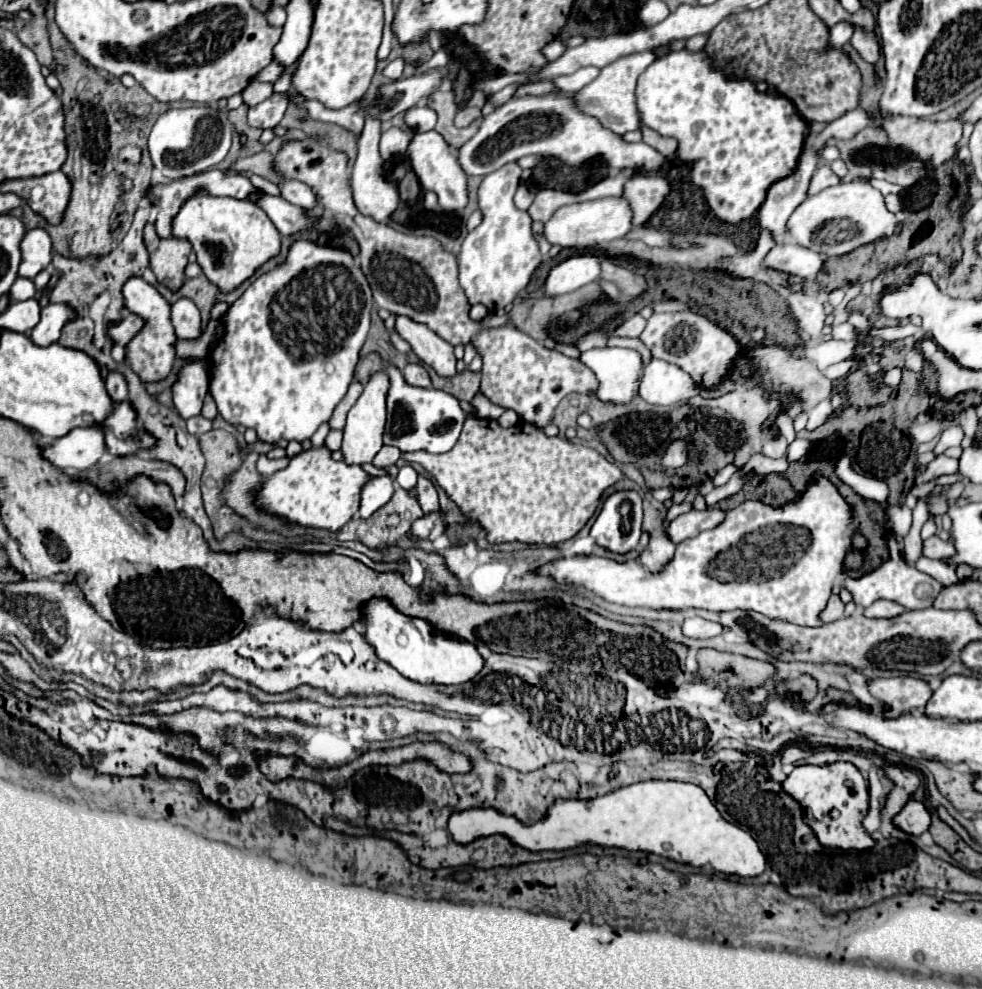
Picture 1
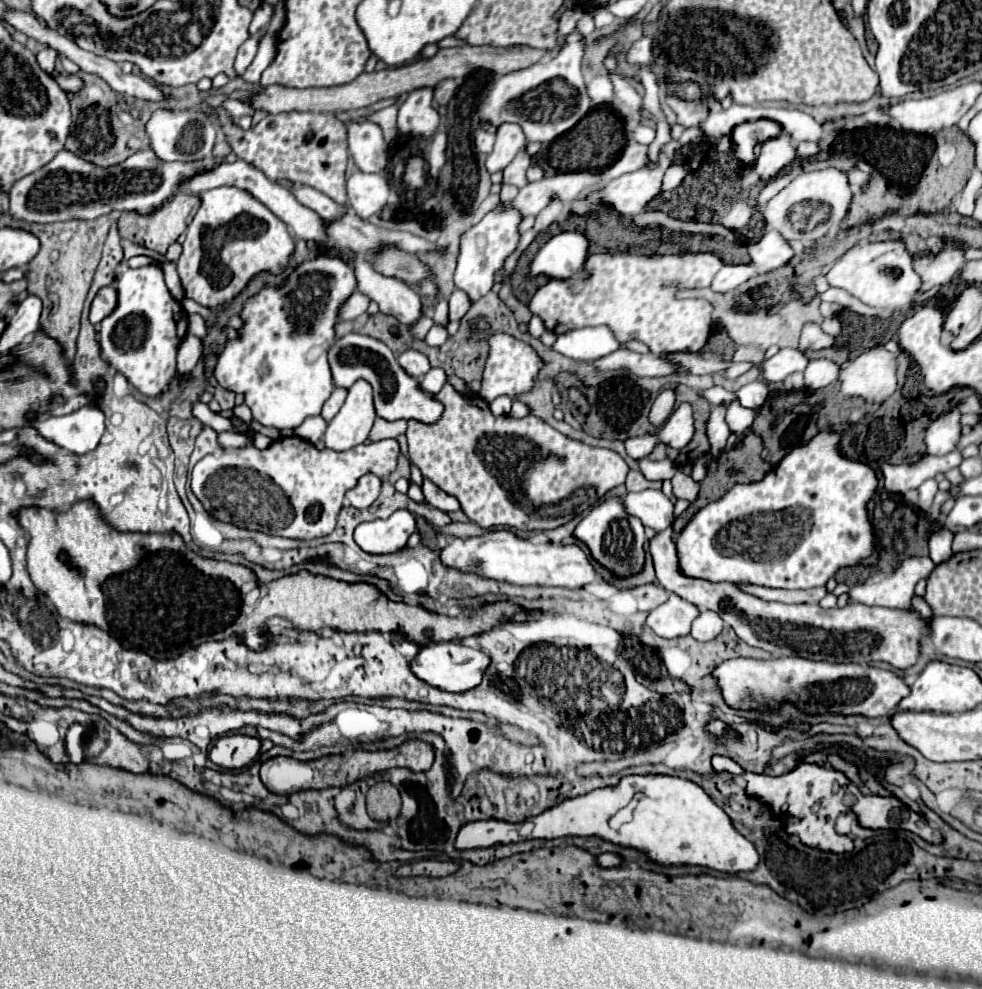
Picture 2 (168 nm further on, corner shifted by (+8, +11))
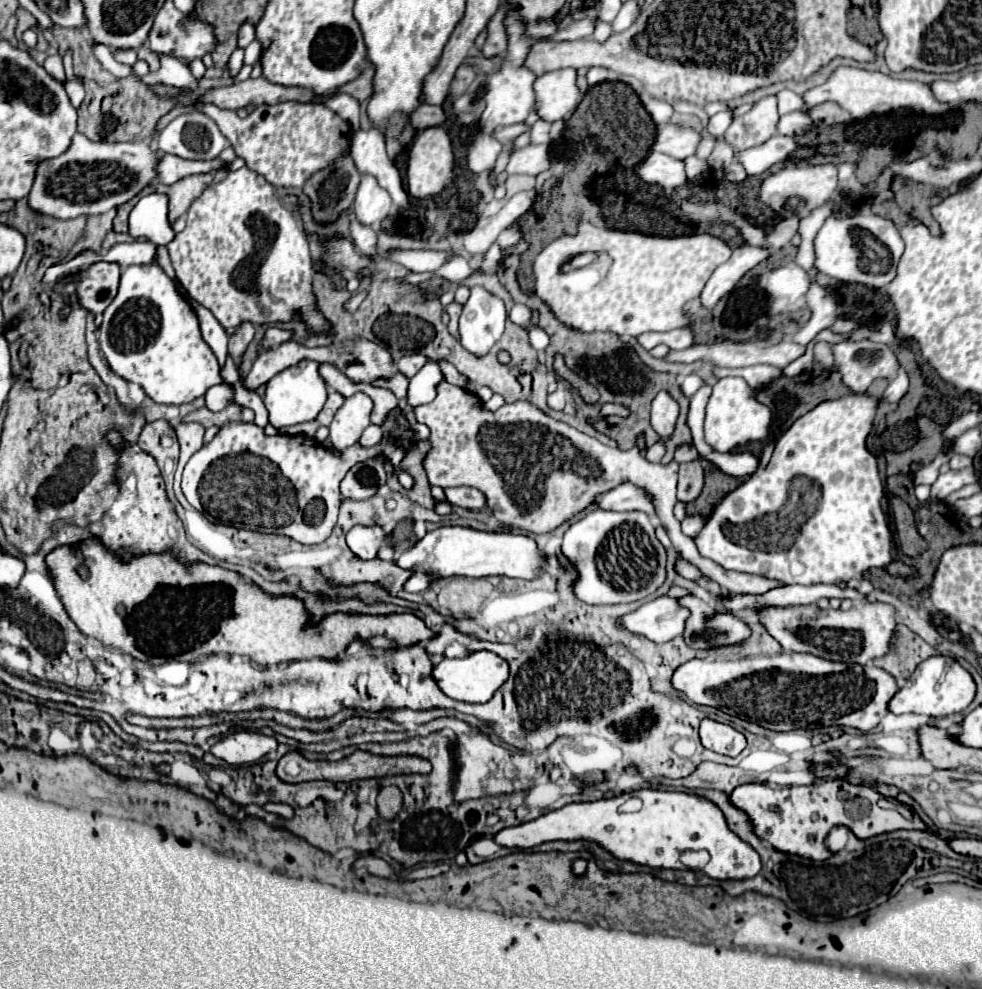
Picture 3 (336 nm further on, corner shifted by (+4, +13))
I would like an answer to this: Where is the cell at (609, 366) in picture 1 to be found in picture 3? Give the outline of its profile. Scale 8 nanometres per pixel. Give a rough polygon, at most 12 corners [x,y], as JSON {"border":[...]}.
{"border":[[539,327],[529,329],[529,339],[537,351],[545,351],[549,337]]}

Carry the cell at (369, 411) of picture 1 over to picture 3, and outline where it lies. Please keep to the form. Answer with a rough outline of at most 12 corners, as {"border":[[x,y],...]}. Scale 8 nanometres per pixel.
{"border":[[347,397],[329,425],[333,447],[355,445],[371,425],[373,401]]}

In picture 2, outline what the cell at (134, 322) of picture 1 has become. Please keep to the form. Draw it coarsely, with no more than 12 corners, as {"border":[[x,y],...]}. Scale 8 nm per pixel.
{"border":[[115,287],[97,291],[89,321],[99,325],[117,303]]}

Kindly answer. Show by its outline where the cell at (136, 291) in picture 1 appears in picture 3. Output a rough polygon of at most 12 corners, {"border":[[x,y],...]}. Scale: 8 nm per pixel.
{"border":[[159,265],[121,271],[97,333],[165,405],[225,383]]}

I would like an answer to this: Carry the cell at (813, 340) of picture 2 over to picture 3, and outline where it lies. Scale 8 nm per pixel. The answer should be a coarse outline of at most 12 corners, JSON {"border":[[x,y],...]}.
{"border":[[835,343],[835,369],[863,393],[899,365],[887,345]]}

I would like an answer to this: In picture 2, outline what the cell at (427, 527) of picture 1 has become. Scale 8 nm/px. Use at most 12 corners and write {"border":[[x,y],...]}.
{"border":[[409,511],[355,527],[371,555],[395,553],[415,531]]}

